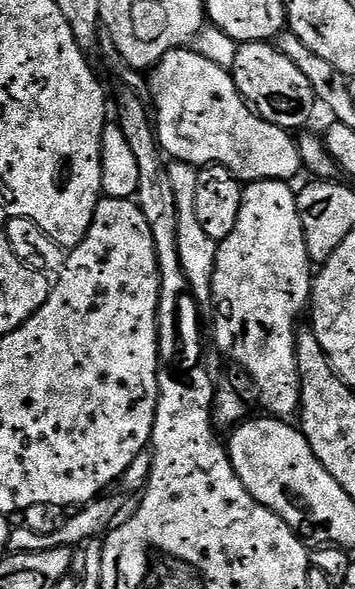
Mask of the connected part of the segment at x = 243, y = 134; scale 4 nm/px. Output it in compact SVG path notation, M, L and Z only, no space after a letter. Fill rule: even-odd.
M181 46L165 53L165 57L161 57L161 61L150 68L149 75L153 122L164 156L170 157L176 163L190 163L200 169L216 165L227 167L244 185L270 179L291 181L298 171L304 170L296 136L284 127L262 119L255 108L243 100L228 68L214 64L196 49Z

